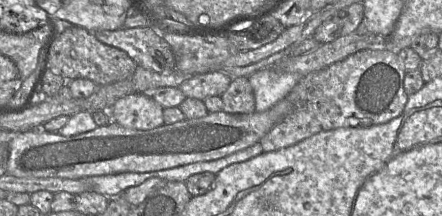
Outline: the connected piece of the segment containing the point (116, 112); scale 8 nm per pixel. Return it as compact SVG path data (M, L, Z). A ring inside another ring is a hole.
M132 93L112 106L115 123L136 130L151 130L164 124L164 109L146 93Z

